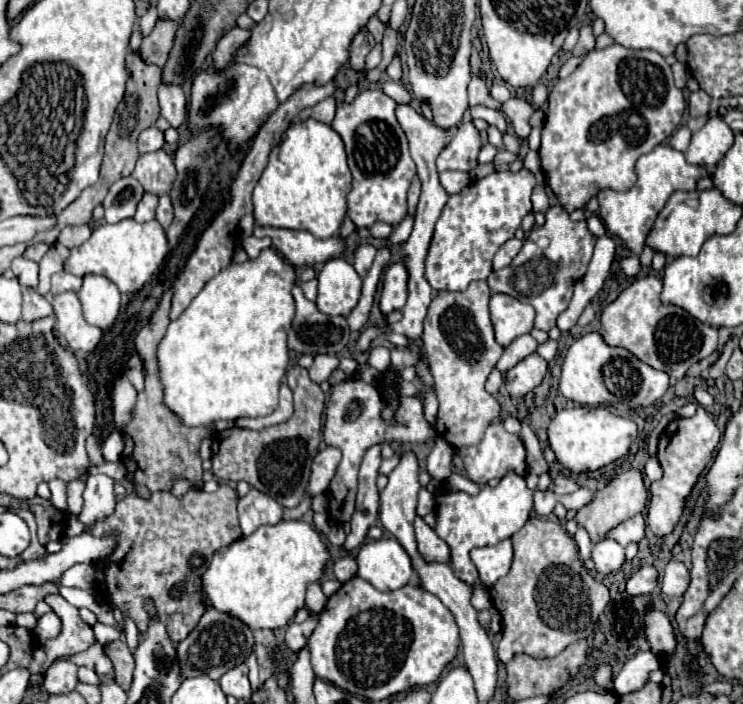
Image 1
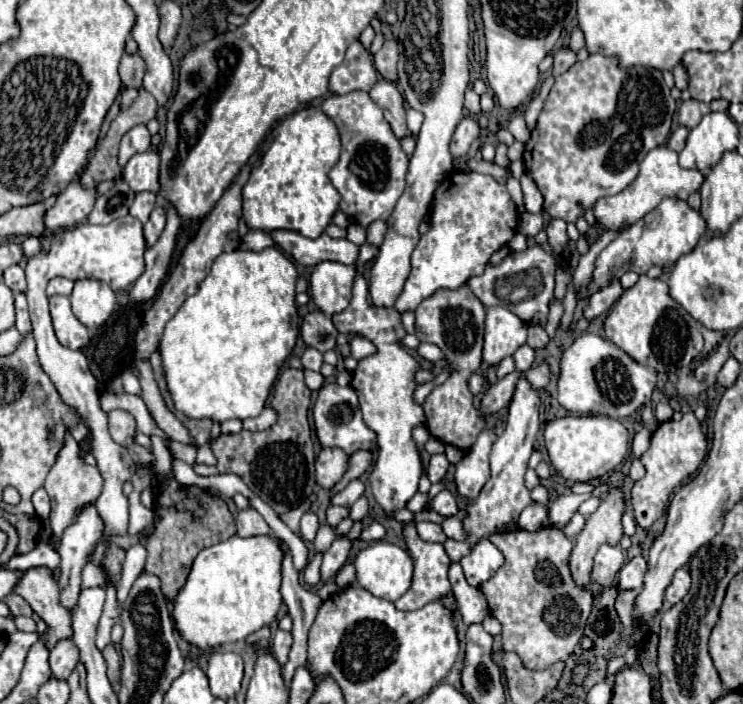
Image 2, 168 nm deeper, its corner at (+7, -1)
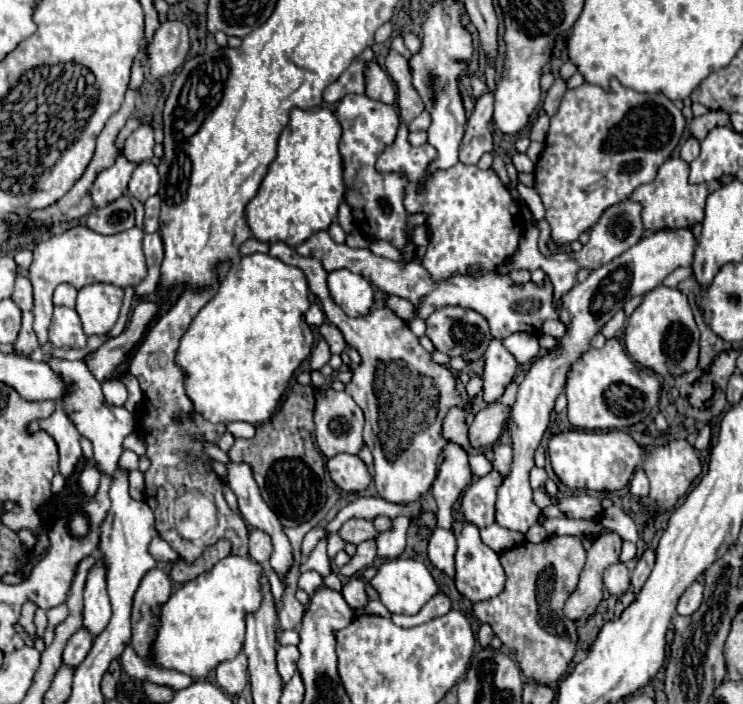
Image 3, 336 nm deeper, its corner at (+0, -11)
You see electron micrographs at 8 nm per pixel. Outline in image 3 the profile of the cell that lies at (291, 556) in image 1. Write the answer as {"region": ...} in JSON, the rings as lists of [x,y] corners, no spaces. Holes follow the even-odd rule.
{"region":[[[233,556],[219,560],[209,572],[203,572],[201,576],[193,578],[191,582],[185,582],[163,606],[161,614],[161,628],[157,634],[157,640],[153,644],[153,662],[159,668],[177,670],[183,674],[189,674],[191,678],[205,678],[211,670],[215,670],[221,662],[235,658],[243,648],[243,636],[245,636],[245,618],[251,612],[259,610],[259,604],[263,602],[263,590],[259,584],[259,578],[265,576],[265,568],[251,560],[249,556]]]}

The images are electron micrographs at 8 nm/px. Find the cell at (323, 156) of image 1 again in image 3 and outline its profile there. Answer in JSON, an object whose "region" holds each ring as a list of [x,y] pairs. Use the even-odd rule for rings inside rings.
{"region":[[[329,108],[291,110],[291,120],[279,138],[277,158],[269,164],[257,196],[247,204],[247,224],[257,240],[285,242],[295,248],[333,224],[345,194],[339,140],[341,128]]]}

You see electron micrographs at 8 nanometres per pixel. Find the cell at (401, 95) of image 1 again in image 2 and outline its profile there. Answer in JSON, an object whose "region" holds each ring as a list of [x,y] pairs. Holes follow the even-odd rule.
{"region":[[[356,40],[348,46],[344,62],[330,74],[330,92],[348,94],[352,90],[370,90],[376,84],[378,72],[372,54]]]}

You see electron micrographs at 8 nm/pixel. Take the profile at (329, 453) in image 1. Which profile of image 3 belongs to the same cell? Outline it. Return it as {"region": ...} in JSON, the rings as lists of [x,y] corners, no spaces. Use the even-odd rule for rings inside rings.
{"region":[[[337,454],[329,458],[327,470],[331,480],[345,492],[361,492],[371,482],[365,462],[353,454]]]}

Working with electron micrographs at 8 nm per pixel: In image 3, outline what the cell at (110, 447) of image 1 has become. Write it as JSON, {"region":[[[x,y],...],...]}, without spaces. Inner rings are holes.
{"region":[[[87,466],[87,468],[81,472],[81,476],[79,476],[81,490],[83,490],[85,494],[93,496],[93,494],[95,494],[95,490],[97,490],[97,486],[99,486],[99,478],[101,478],[99,470],[97,470],[97,468],[93,468],[93,466]]]}

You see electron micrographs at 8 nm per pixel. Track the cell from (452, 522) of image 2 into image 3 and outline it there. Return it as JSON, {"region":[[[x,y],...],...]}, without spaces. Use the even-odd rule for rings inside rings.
{"region":[[[465,524],[463,532],[457,538],[457,554],[455,554],[455,586],[457,590],[471,602],[481,602],[487,598],[497,596],[505,584],[505,572],[499,562],[499,554],[493,552],[487,544],[483,544],[479,530],[475,524]]]}

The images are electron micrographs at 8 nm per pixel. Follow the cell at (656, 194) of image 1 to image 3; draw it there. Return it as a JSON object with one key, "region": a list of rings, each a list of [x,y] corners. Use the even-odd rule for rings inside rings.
{"region":[[[673,156],[669,158],[657,172],[657,178],[649,184],[639,186],[633,194],[631,200],[639,202],[643,206],[641,210],[641,220],[647,230],[663,230],[663,228],[693,228],[695,222],[703,220],[703,208],[705,200],[709,196],[709,184],[689,184],[689,164],[683,162],[681,158]]]}

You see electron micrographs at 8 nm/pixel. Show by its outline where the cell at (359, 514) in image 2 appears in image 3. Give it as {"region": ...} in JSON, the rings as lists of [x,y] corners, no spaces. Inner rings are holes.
{"region":[[[351,518],[347,520],[341,528],[339,528],[339,534],[345,542],[351,542],[351,544],[361,544],[369,538],[375,538],[379,532],[375,530],[375,526],[369,522],[369,520],[361,520],[361,518]]]}

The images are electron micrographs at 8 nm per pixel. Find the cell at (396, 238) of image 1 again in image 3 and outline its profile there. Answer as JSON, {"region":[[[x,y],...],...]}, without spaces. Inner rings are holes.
{"region":[[[343,268],[331,272],[327,284],[331,298],[347,316],[365,316],[369,312],[373,304],[373,288],[363,276]]]}

